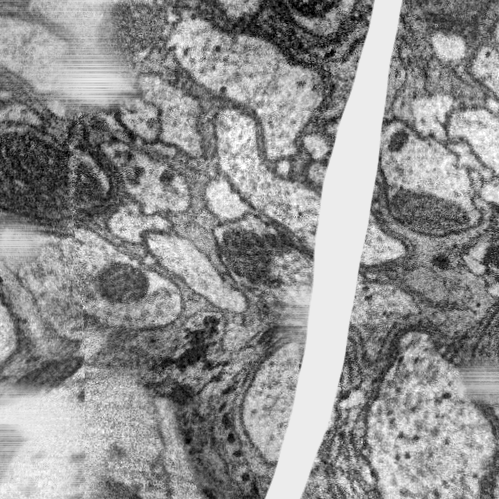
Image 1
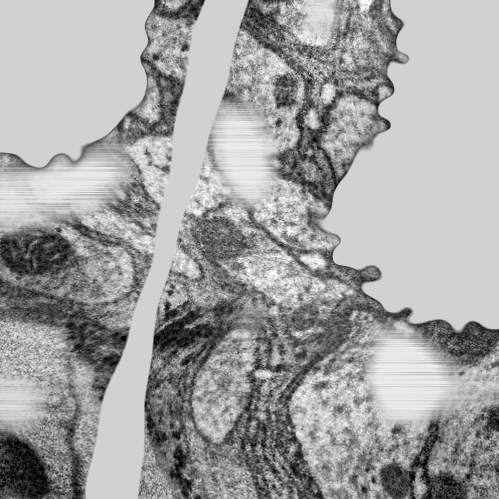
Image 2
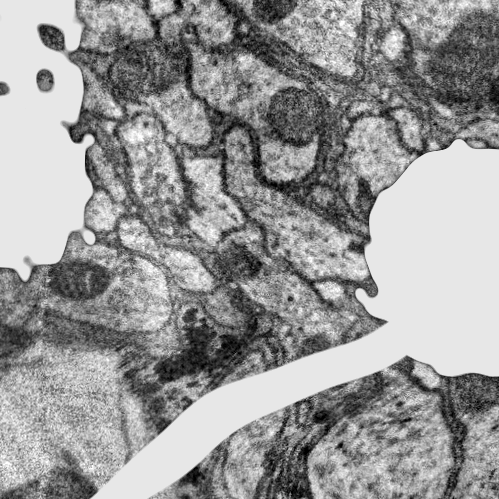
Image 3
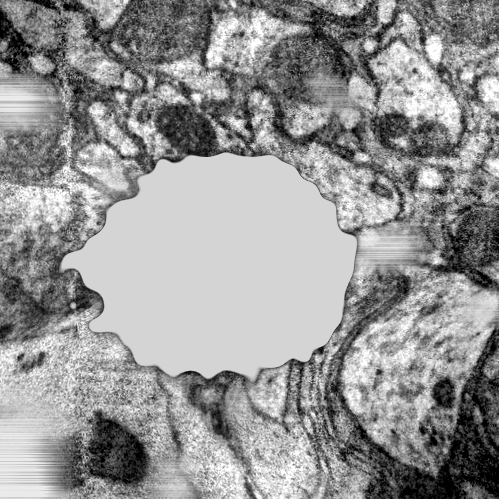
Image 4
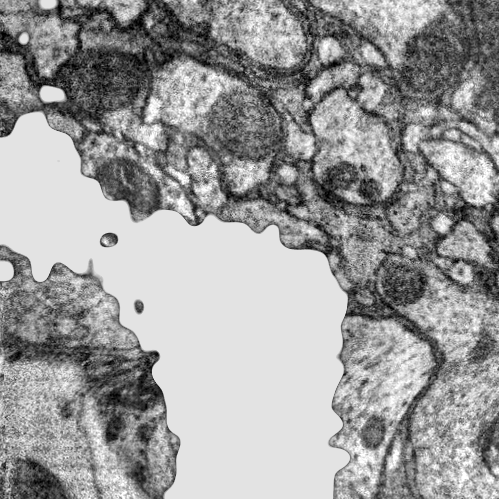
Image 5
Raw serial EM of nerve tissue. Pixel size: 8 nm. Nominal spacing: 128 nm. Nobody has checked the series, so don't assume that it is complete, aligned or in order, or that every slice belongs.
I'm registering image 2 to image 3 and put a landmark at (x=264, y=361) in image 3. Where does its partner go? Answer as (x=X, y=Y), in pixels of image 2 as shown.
(x=250, y=335)

